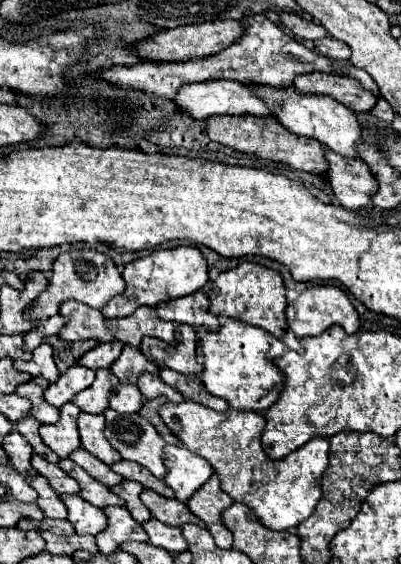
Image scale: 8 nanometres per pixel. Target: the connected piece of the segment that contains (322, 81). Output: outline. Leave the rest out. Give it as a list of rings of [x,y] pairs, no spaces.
[[[310,72],[300,74],[294,80],[294,88],[300,94],[312,94],[312,96],[330,96],[338,100],[340,104],[348,106],[350,110],[358,112],[370,112],[376,104],[376,96],[372,96],[368,90],[360,86],[358,80],[348,76],[332,76],[326,72]]]

